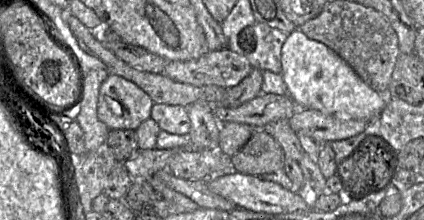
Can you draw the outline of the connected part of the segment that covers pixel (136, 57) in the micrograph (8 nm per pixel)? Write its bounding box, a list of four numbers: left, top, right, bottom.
[103,41,168,74]

